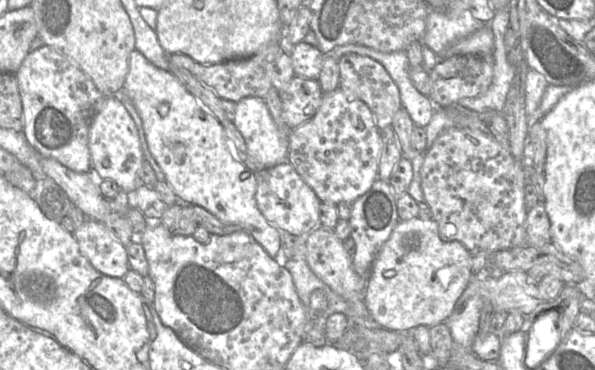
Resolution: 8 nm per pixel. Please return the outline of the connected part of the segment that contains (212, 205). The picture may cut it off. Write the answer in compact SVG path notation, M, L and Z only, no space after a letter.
M136 49L129 58L129 71L121 92L137 109L147 144L153 158L165 174L166 181L179 202L200 206L225 223L240 226L274 259L283 260L282 232L270 224L257 207L255 173L249 170L227 145L222 124L203 107L185 86L168 70L153 65Z

